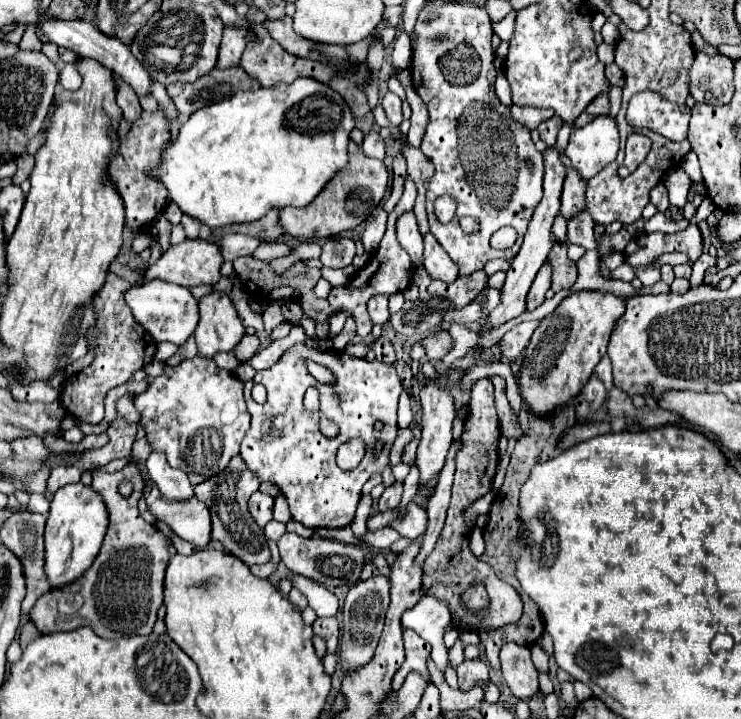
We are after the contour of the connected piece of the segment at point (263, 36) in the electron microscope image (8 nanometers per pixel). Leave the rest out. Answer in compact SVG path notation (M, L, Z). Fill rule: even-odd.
M263 24L253 26L253 38L247 42L247 48L245 48L245 52L239 60L239 68L243 68L257 84L261 84L265 88L277 84L277 82L287 82L289 84L297 78L313 78L317 82L327 82L335 76L335 72L325 64L319 64L319 62L313 62L313 60L301 60L301 58L285 52L281 48L281 44L277 44L269 36L269 32L267 32L267 28L263 28Z

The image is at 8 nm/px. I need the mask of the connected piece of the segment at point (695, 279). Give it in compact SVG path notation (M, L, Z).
M702 253L702 255L693 263L692 275L690 277L690 286L697 287L703 284L704 273L711 266L716 266L716 258L708 253Z

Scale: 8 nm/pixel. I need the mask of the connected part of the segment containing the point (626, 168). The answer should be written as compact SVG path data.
M629 134L629 138L626 141L625 147L625 159L620 166L619 174L633 174L637 170L637 166L645 160L645 156L649 154L651 150L651 140L643 134Z

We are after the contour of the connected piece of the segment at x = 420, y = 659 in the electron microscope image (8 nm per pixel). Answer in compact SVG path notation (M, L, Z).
M403 630L403 638L405 638L405 654L407 654L407 660L403 662L403 666L397 670L395 678L393 678L393 688L399 688L405 680L405 676L415 670L419 674L423 674L425 678L429 678L429 672L427 672L427 656L431 654L431 646L419 636L415 634L413 630Z

